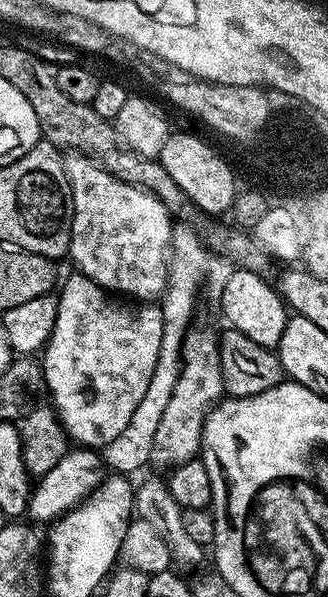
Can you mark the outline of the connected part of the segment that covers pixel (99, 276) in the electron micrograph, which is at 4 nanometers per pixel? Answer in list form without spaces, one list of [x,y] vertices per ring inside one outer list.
[[[69,154],[64,157],[65,173],[69,183],[69,197],[73,199],[73,221],[71,222],[71,234],[69,235],[68,259],[73,259],[72,267],[81,272],[87,278],[94,280],[100,288],[105,289],[110,294],[122,292],[125,296],[134,296],[137,302],[153,302],[164,293],[168,282],[170,244],[172,242],[172,230],[174,221],[168,208],[163,206],[163,202],[155,194],[151,194],[146,188],[138,188],[135,184],[125,184],[119,178],[115,178],[107,170],[103,170],[100,164],[89,159],[88,156],[80,154]]]

